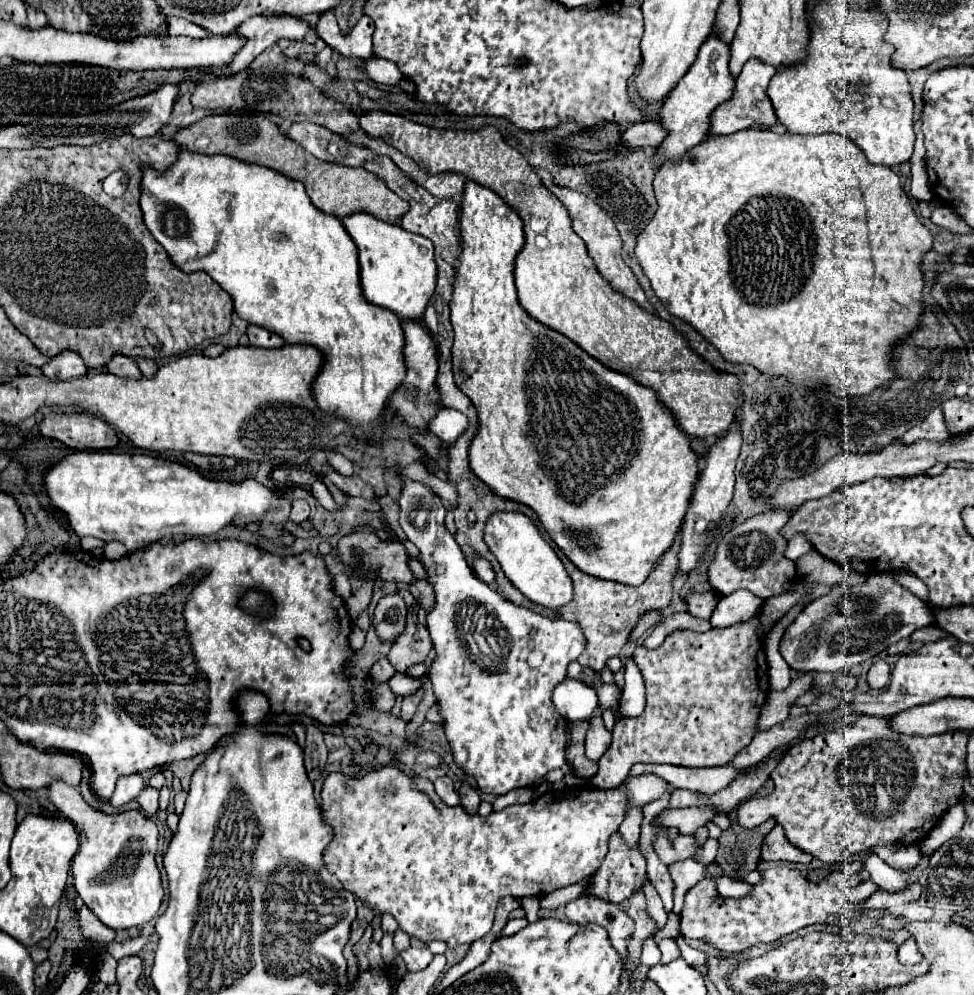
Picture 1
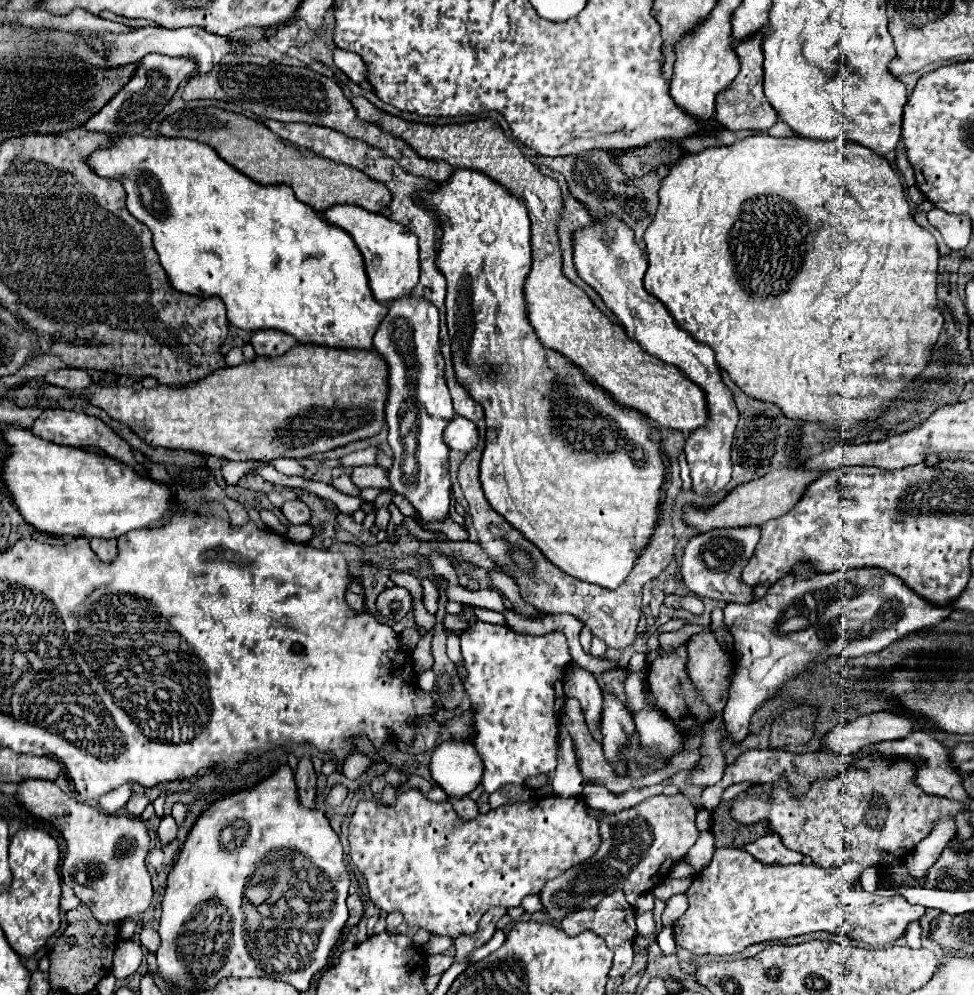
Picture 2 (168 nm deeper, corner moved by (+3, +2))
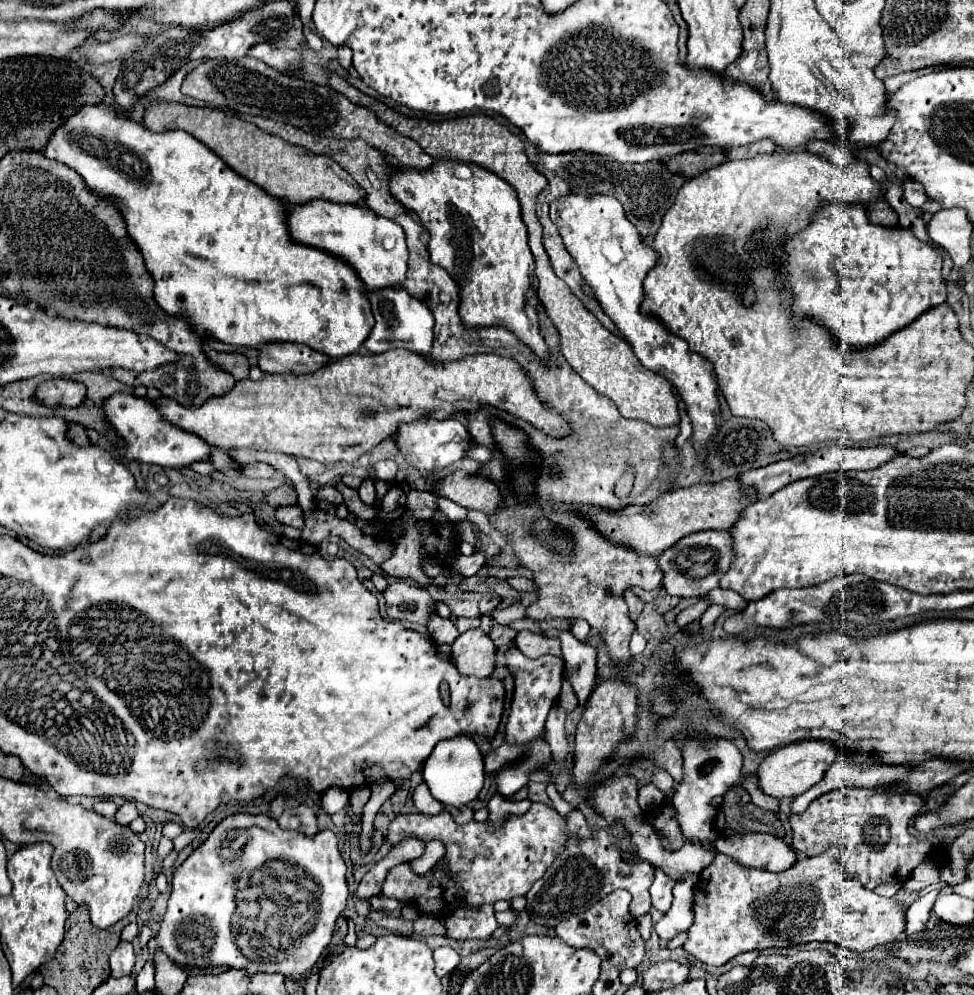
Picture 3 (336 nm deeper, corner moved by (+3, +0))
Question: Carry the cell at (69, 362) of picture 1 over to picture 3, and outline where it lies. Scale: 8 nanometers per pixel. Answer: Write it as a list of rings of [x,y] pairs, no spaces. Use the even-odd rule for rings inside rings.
[[[53,378],[41,382],[35,390],[35,400],[43,402],[43,406],[55,408],[55,406],[65,406],[65,408],[75,408],[85,400],[87,388],[81,382],[73,382],[67,378]]]

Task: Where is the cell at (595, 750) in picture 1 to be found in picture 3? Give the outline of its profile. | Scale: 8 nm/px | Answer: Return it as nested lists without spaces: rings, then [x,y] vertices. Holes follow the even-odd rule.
[[[557,632],[565,658],[565,676],[571,682],[579,702],[587,702],[597,678],[597,648],[579,642],[571,632]]]

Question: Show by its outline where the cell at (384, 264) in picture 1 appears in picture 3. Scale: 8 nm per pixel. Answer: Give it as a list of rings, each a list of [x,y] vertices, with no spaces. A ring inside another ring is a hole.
[[[317,198],[317,200],[309,200],[307,204],[285,202],[285,206],[287,206],[287,230],[289,230],[291,240],[297,244],[303,244],[303,246],[321,248],[323,252],[341,258],[345,264],[351,264],[357,278],[361,278],[365,290],[379,290],[379,288],[387,288],[387,286],[397,288],[405,280],[409,252],[405,246],[405,234],[397,222],[377,216],[363,204],[337,204],[337,202]]]

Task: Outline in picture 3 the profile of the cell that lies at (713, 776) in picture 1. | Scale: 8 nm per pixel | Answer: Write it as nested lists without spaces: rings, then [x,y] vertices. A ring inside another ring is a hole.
[[[841,754],[839,760],[825,772],[823,780],[811,786],[801,796],[793,798],[793,812],[805,812],[807,806],[819,798],[825,792],[837,790],[837,788],[873,788],[881,790],[887,788],[893,780],[901,776],[909,776],[909,766],[887,766],[887,764],[849,764],[849,754]]]

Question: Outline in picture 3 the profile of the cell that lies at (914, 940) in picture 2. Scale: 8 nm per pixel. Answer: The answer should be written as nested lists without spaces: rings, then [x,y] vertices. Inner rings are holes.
[[[931,890],[931,892],[913,900],[913,904],[907,908],[907,930],[905,930],[907,934],[917,934],[925,928],[937,894],[939,894],[937,890]]]

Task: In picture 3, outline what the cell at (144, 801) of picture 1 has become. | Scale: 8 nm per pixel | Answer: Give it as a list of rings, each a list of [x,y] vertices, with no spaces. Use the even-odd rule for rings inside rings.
[[[123,802],[123,804],[119,806],[117,814],[115,814],[115,822],[129,826],[137,816],[139,816],[139,812],[137,812],[135,804],[133,804],[133,802]]]

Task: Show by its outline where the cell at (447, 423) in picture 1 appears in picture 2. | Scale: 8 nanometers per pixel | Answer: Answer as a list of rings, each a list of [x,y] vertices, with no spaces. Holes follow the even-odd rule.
[[[455,416],[455,420],[451,420],[451,424],[447,424],[447,428],[443,430],[443,438],[449,444],[449,448],[467,454],[477,444],[475,432],[477,428],[475,424],[471,424],[471,420],[463,416]]]

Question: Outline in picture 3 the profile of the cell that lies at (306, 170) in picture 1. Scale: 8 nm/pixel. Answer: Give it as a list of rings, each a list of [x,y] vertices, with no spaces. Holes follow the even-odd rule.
[[[161,100],[147,102],[143,126],[153,132],[183,130],[195,136],[199,142],[209,146],[237,174],[257,184],[273,198],[281,198],[291,204],[293,202],[303,204],[315,198],[349,202],[349,204],[363,202],[363,192],[359,190],[355,180],[337,162],[333,162],[333,158],[311,154],[301,146],[289,144],[283,138],[275,138],[273,134],[255,128],[251,122],[227,116],[219,108],[199,108],[181,102],[161,102]]]

